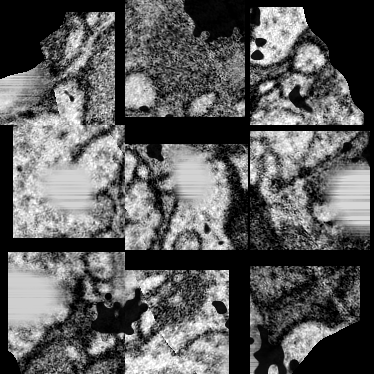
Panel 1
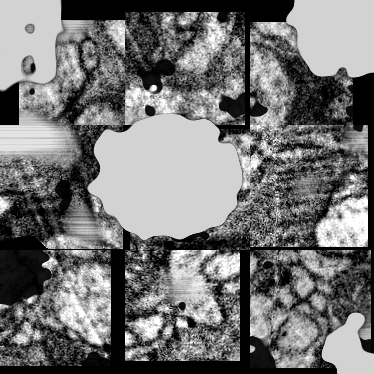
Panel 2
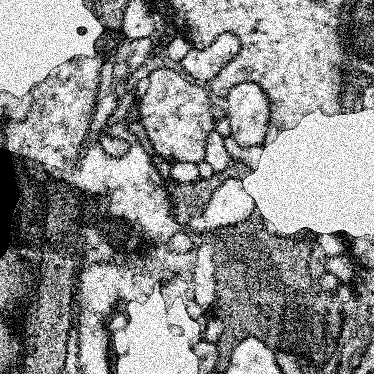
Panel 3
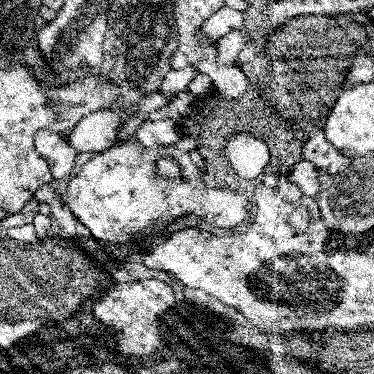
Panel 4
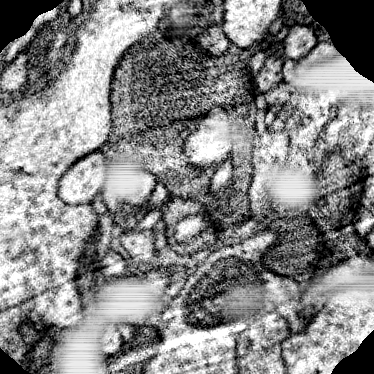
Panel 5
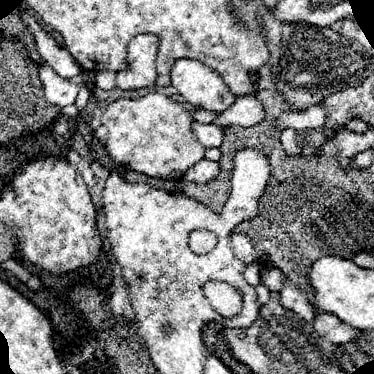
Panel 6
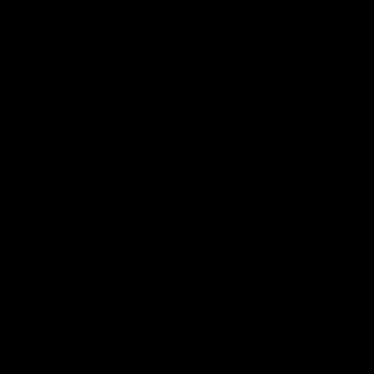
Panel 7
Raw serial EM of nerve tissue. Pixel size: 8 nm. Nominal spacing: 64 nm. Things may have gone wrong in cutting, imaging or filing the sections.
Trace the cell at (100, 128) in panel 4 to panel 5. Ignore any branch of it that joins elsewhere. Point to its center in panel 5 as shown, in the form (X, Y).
(79, 185)

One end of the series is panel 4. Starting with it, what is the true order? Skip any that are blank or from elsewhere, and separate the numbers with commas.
4, 2, 6, 3, 1, 5

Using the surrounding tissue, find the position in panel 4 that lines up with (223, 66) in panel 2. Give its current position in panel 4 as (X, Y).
(94, 49)

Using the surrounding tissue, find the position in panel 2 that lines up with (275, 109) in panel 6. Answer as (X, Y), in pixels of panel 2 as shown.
(154, 312)

